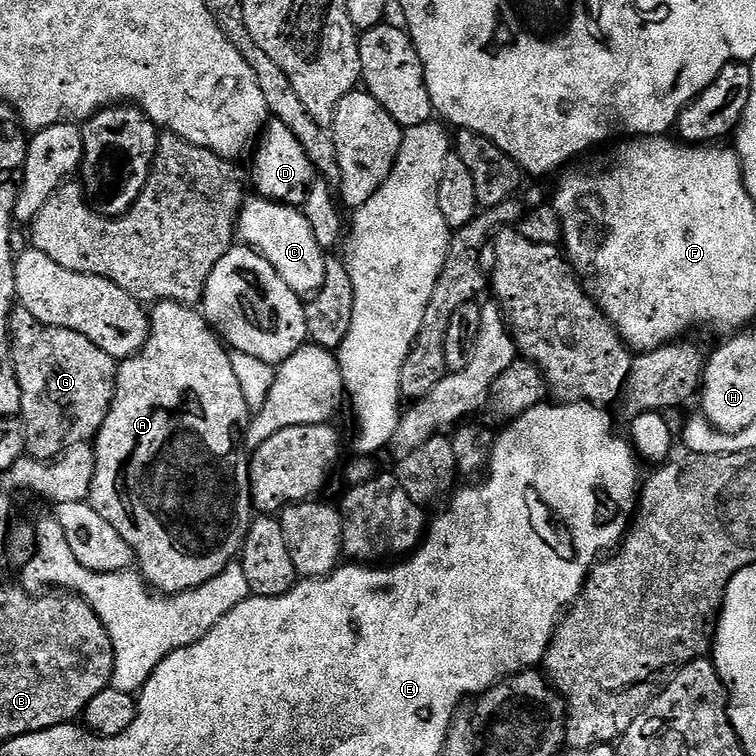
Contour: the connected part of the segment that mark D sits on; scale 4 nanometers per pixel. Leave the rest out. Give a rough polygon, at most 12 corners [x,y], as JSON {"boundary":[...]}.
{"boundary":[[269,119],[251,153],[255,195],[302,206],[318,177],[306,150]]}

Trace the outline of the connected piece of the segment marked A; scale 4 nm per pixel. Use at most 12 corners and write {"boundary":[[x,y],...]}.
{"boundary":[[203,311],[119,361],[90,503],[161,594],[239,557],[250,423]]}

